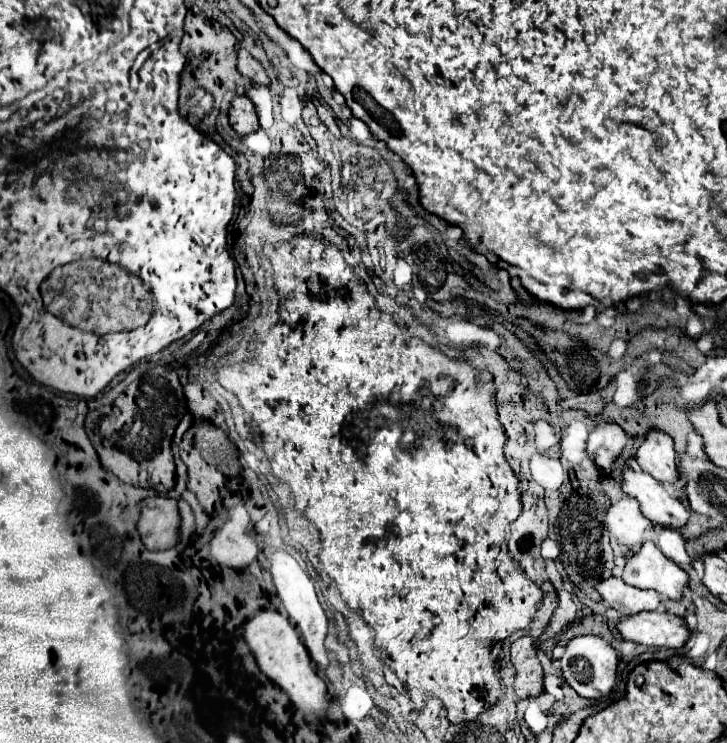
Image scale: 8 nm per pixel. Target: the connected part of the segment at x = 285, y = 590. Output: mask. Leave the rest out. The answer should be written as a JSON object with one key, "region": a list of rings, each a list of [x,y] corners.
{"region":[[[274,552],[272,558],[272,576],[274,576],[274,584],[276,584],[276,592],[278,598],[282,602],[282,606],[286,608],[290,620],[298,626],[300,634],[302,634],[302,642],[308,648],[308,654],[312,658],[312,662],[316,662],[316,666],[320,670],[324,670],[328,666],[328,652],[324,648],[324,638],[326,638],[326,630],[328,630],[328,620],[326,614],[316,598],[316,590],[314,584],[310,580],[310,576],[298,566],[298,562],[288,554],[288,552]]]}

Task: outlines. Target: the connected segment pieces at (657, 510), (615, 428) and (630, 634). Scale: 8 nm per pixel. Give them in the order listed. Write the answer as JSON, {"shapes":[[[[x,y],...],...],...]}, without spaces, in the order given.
{"shapes":[[[[626,468],[622,490],[638,498],[644,518],[656,526],[682,530],[690,518],[690,510],[680,500],[670,496],[666,488],[658,480],[652,480],[652,476],[646,472],[634,472],[632,468]]],[[[600,422],[588,436],[588,458],[596,464],[596,468],[604,476],[612,476],[614,462],[622,456],[622,450],[626,446],[628,436],[618,424],[612,422]]],[[[640,612],[632,618],[626,618],[618,624],[620,634],[624,640],[652,646],[652,648],[682,648],[688,638],[690,630],[686,620],[668,612]]]]}

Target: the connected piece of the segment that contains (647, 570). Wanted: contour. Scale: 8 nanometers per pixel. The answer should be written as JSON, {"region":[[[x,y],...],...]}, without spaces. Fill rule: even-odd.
{"region":[[[646,542],[642,550],[628,560],[622,580],[642,590],[656,590],[668,600],[680,600],[688,588],[688,574],[668,560],[652,542]]]}

